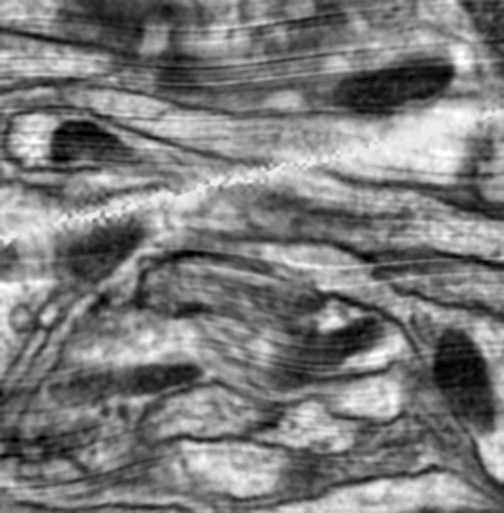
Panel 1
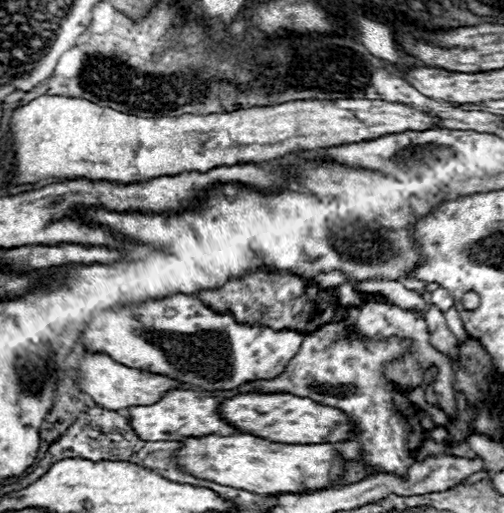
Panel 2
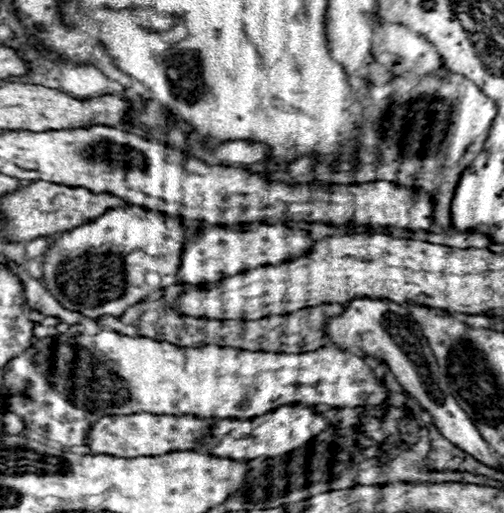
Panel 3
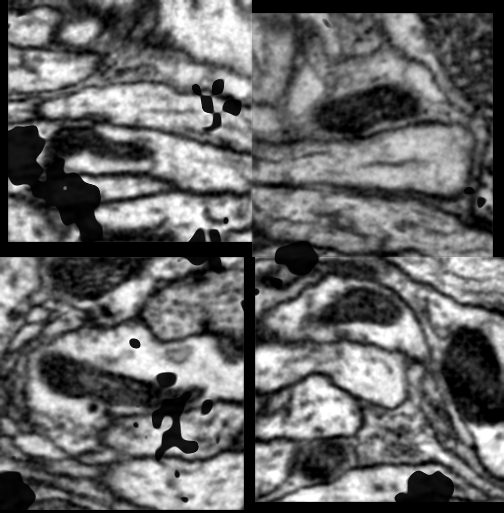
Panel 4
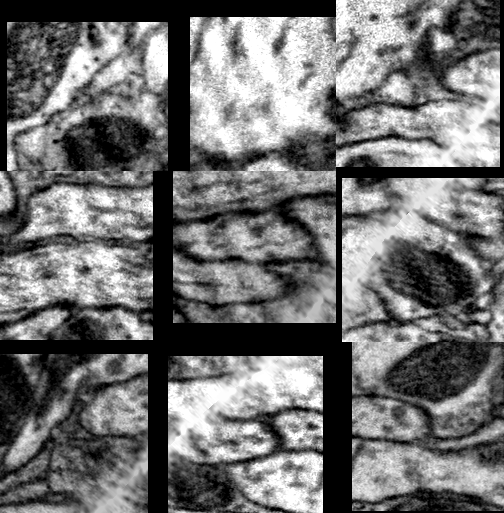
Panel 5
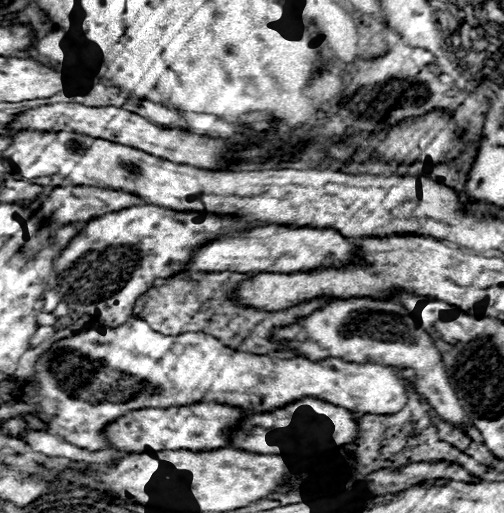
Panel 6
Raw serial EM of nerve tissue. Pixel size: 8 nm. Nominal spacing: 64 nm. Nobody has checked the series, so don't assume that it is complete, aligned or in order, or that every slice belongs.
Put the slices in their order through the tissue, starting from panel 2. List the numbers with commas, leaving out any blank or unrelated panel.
2, 1, 4, 6, 5, 3

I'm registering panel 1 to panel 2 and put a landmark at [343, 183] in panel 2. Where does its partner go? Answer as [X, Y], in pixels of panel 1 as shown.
[154, 172]

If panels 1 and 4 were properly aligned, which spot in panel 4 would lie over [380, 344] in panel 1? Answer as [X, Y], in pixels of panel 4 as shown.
[386, 320]

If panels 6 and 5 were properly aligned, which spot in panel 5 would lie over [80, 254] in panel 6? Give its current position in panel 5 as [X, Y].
[444, 255]

